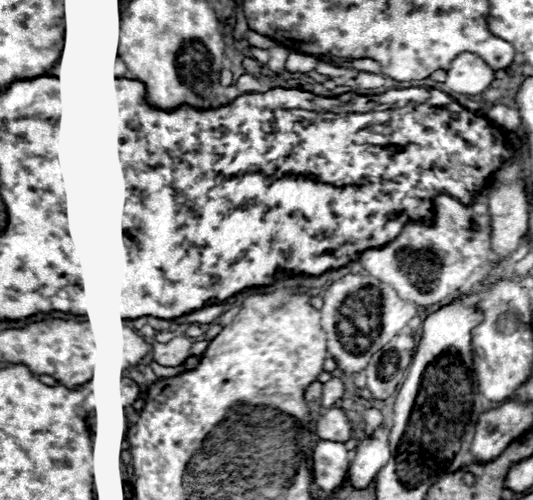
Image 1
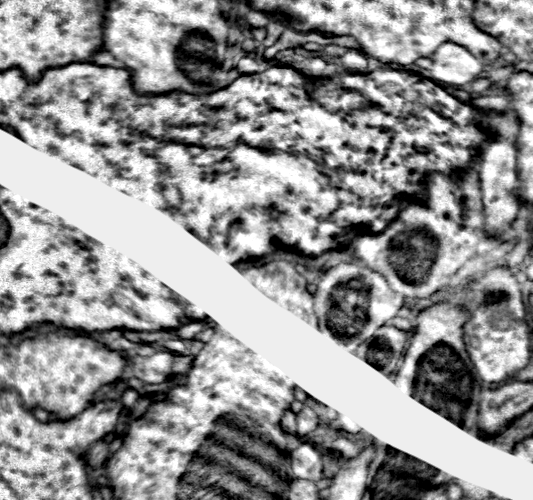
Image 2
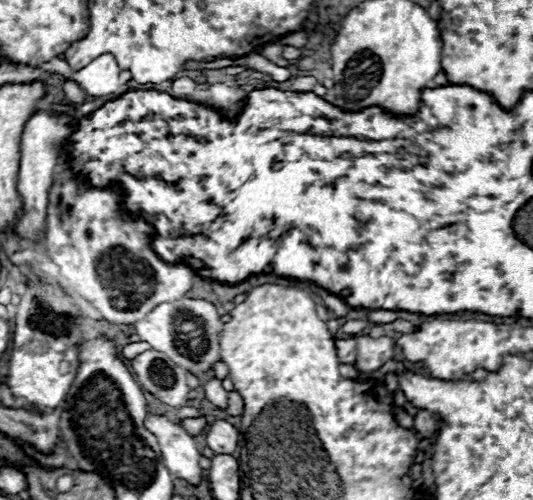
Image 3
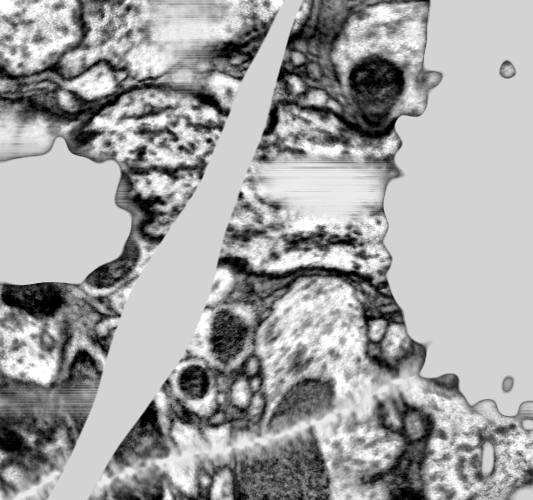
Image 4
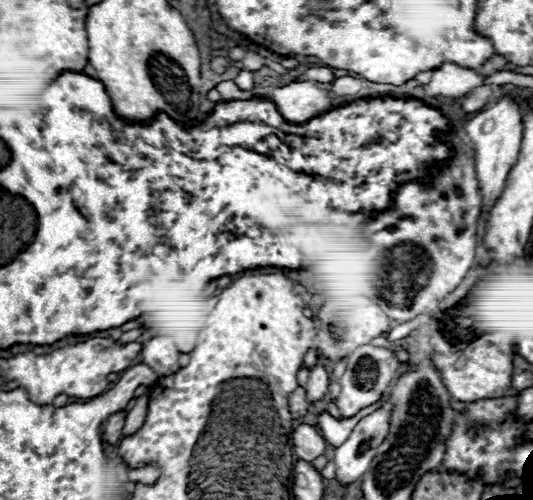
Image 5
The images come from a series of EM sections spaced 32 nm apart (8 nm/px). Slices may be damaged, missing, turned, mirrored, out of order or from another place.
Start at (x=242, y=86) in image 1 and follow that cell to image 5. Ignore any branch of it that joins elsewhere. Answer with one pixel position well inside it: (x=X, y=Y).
(x=230, y=92)

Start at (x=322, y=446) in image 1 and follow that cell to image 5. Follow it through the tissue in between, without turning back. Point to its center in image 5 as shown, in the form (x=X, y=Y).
(x=308, y=491)

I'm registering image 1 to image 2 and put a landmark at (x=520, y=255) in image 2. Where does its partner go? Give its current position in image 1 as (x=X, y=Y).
(x=531, y=263)

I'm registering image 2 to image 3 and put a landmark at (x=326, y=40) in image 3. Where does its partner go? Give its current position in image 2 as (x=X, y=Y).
(x=234, y=20)

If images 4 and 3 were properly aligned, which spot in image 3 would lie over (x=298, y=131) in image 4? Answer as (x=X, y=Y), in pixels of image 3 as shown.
(x=270, y=112)

